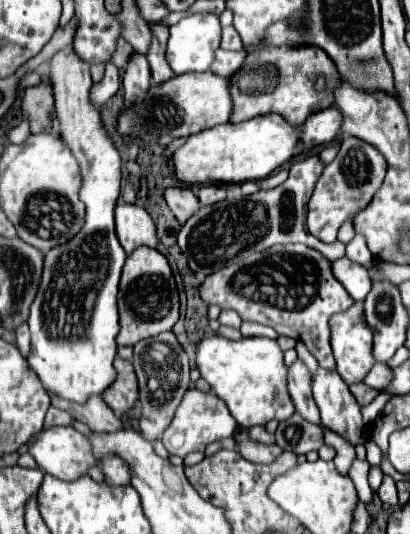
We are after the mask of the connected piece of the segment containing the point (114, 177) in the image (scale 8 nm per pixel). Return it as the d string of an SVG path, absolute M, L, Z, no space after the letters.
M72 48L58 50L48 62L48 70L52 70L52 90L56 96L56 114L60 120L58 126L62 140L80 164L80 200L86 204L86 222L76 238L46 252L42 282L28 318L28 326L32 332L32 350L28 354L28 364L38 374L46 392L70 402L86 404L86 400L92 394L102 394L116 380L116 370L112 366L118 348L114 338L120 332L116 294L120 272L126 260L126 252L120 248L120 242L114 232L114 206L120 196L120 154L114 148L108 132L102 128L98 108L90 104L88 94L92 78L88 62L80 62Z

